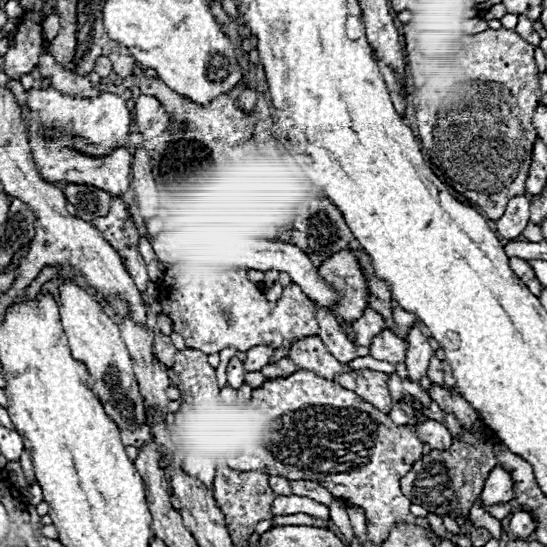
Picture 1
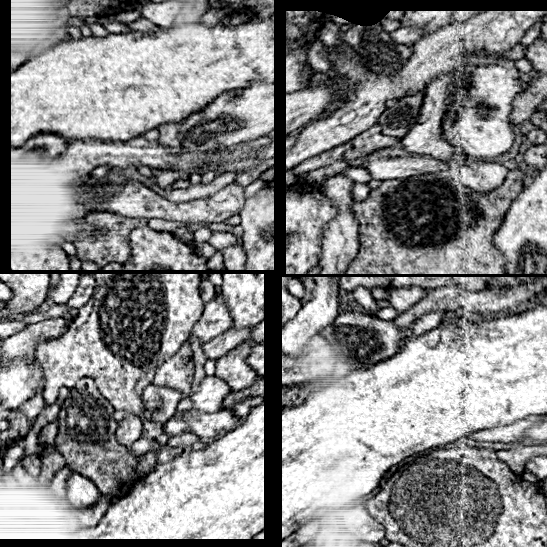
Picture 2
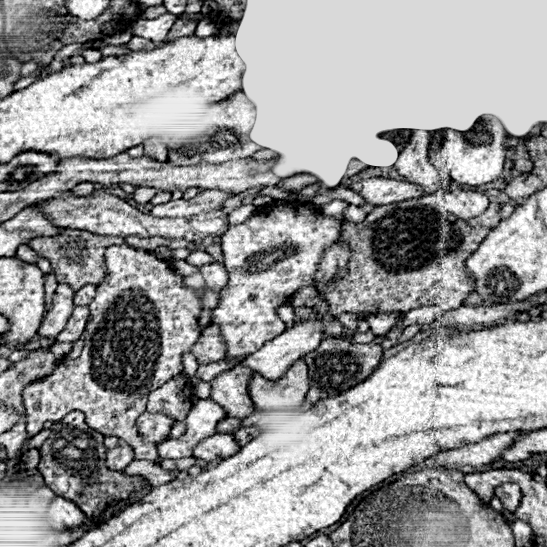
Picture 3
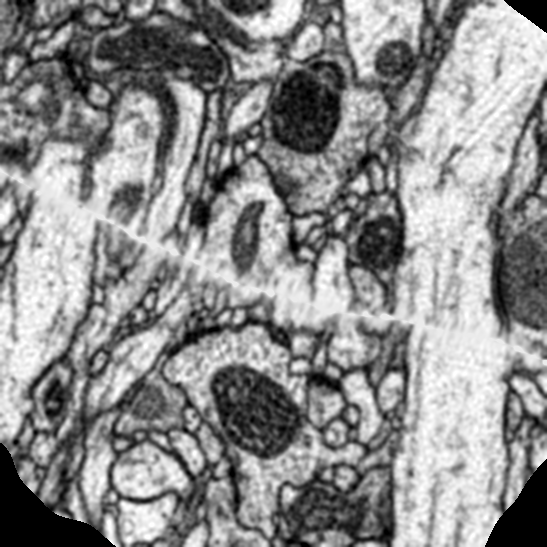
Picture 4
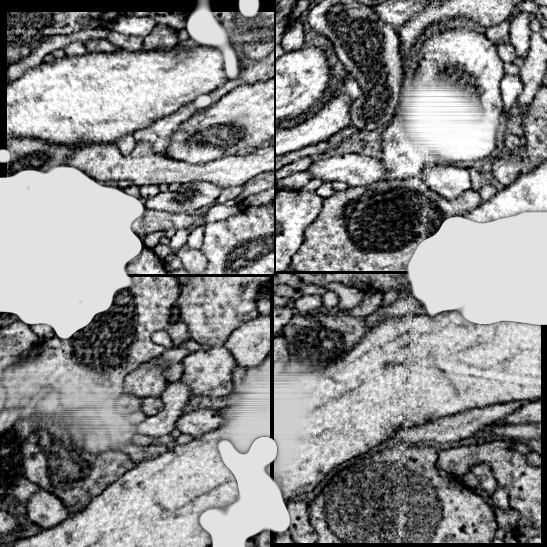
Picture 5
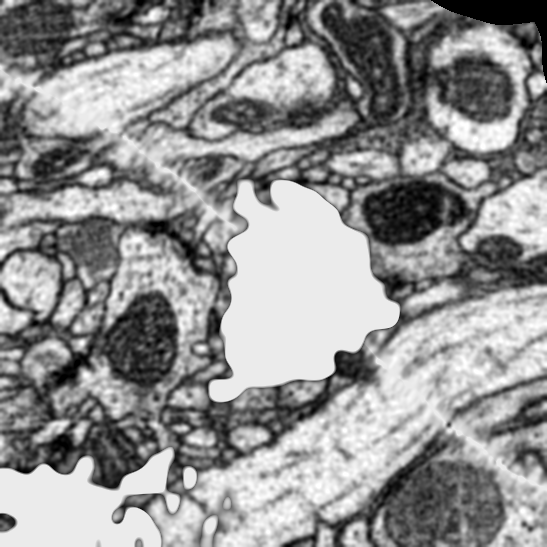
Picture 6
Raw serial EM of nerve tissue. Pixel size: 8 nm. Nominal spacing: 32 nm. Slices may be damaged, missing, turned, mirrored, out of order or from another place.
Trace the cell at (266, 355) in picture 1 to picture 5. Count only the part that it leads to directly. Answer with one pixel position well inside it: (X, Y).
(196, 262)

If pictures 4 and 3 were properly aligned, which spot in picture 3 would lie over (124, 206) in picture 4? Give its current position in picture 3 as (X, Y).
(230, 138)

